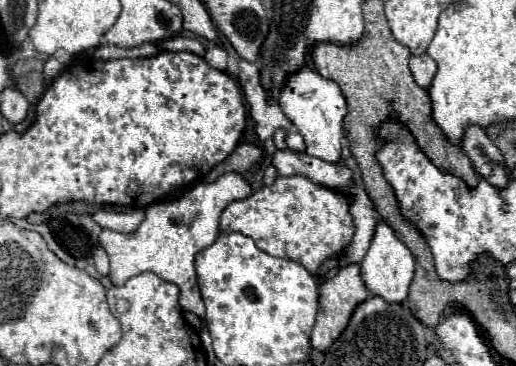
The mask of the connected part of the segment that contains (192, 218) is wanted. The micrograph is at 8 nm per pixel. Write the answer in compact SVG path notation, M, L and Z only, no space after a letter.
M225 173L213 183L191 185L189 191L185 191L177 199L149 205L145 219L133 233L103 229L99 235L99 243L109 255L113 285L123 285L127 279L139 273L153 271L161 279L171 281L181 289L179 303L185 311L191 311L197 317L205 319L205 305L195 275L195 255L213 245L219 237L219 217L223 209L237 199L249 197L251 193L253 189L241 173Z

